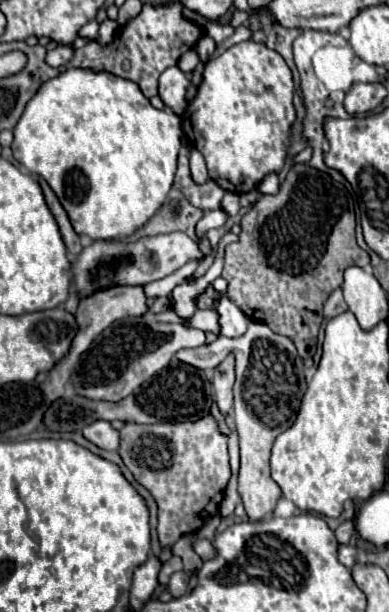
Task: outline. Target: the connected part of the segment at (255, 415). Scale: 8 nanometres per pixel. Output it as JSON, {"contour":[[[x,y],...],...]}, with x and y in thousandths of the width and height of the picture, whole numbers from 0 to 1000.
{"contour":[[[645,525],[625,551],[614,551],[620,574],[609,583],[609,623],[599,632],[604,662],[599,681],[614,708],[620,763],[614,763],[614,809],[645,851],[671,851],[702,838],[722,815],[717,792],[692,776],[692,740],[707,714],[743,701],[763,681],[784,626],[779,626],[779,590],[763,580],[748,554],[702,544],[681,528]]]}

